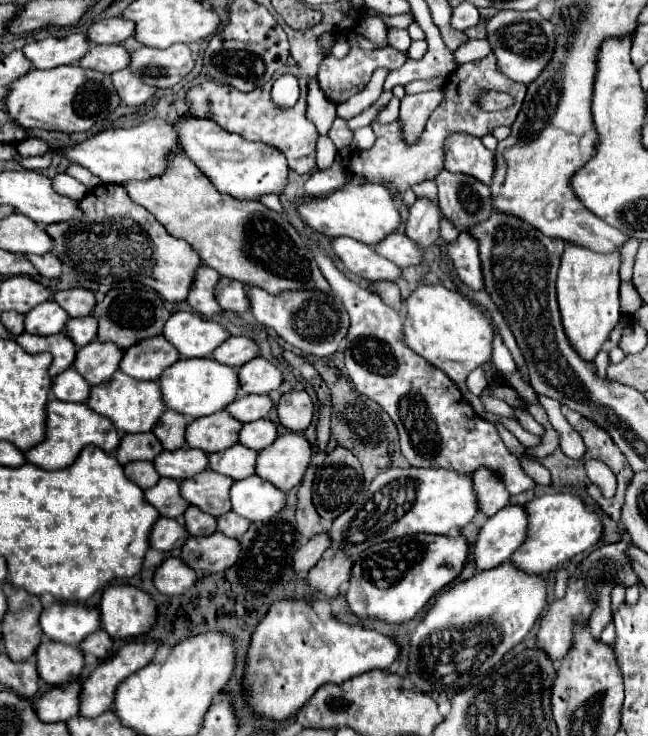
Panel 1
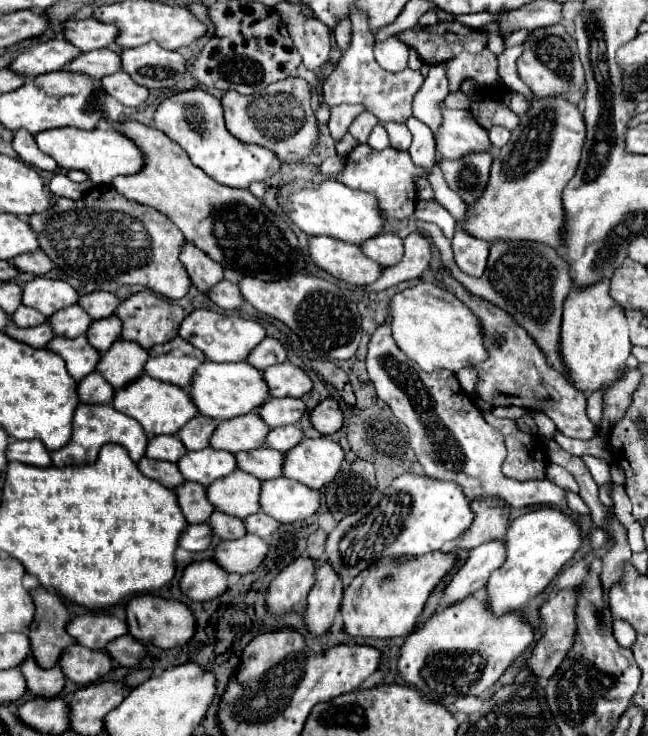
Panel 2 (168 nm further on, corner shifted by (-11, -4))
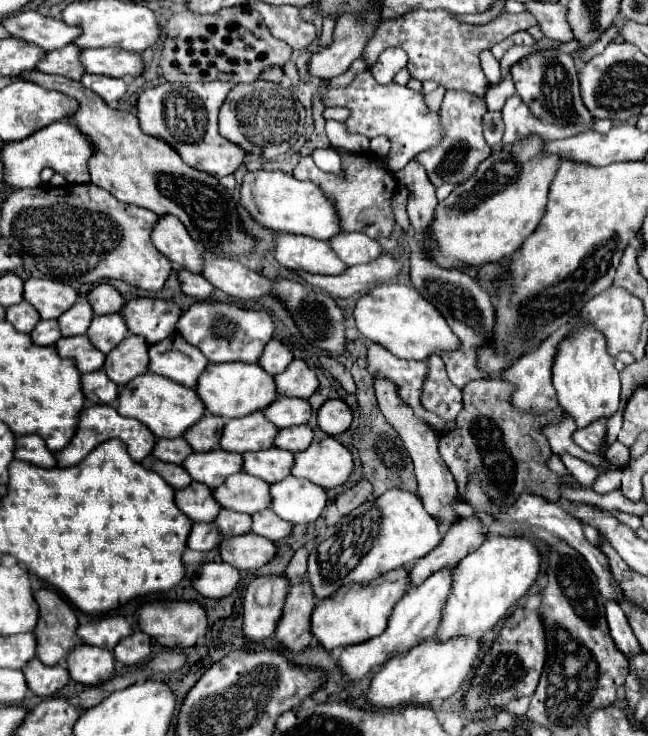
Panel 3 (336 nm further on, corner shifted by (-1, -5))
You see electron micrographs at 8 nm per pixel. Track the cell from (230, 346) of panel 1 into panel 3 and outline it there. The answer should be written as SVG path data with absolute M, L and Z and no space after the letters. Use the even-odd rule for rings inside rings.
M271 339L271 341L265 345L265 349L263 349L263 353L261 353L261 357L259 357L257 363L259 363L269 375L277 375L277 373L285 371L291 361L293 361L293 353L291 353L283 343L279 343L277 339Z

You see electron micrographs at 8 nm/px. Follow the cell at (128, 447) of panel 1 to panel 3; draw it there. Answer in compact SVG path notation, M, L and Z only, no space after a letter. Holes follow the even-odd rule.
M179 437L179 439L157 439L151 455L157 457L159 461L181 465L189 453L191 453L189 445Z

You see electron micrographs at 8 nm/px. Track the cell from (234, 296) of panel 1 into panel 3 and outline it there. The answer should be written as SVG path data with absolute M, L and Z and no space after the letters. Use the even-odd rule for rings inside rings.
M179 269L179 281L183 293L189 297L197 297L199 301L209 301L213 295L213 285L209 285L209 281L205 281L203 275L193 275L185 269Z

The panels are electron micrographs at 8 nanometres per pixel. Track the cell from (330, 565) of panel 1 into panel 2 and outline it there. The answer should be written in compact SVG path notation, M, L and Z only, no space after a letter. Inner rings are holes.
M321 560L321 564L315 566L315 584L307 596L305 604L305 626L313 636L325 634L337 612L343 598L343 584L335 572L327 566L327 560Z

